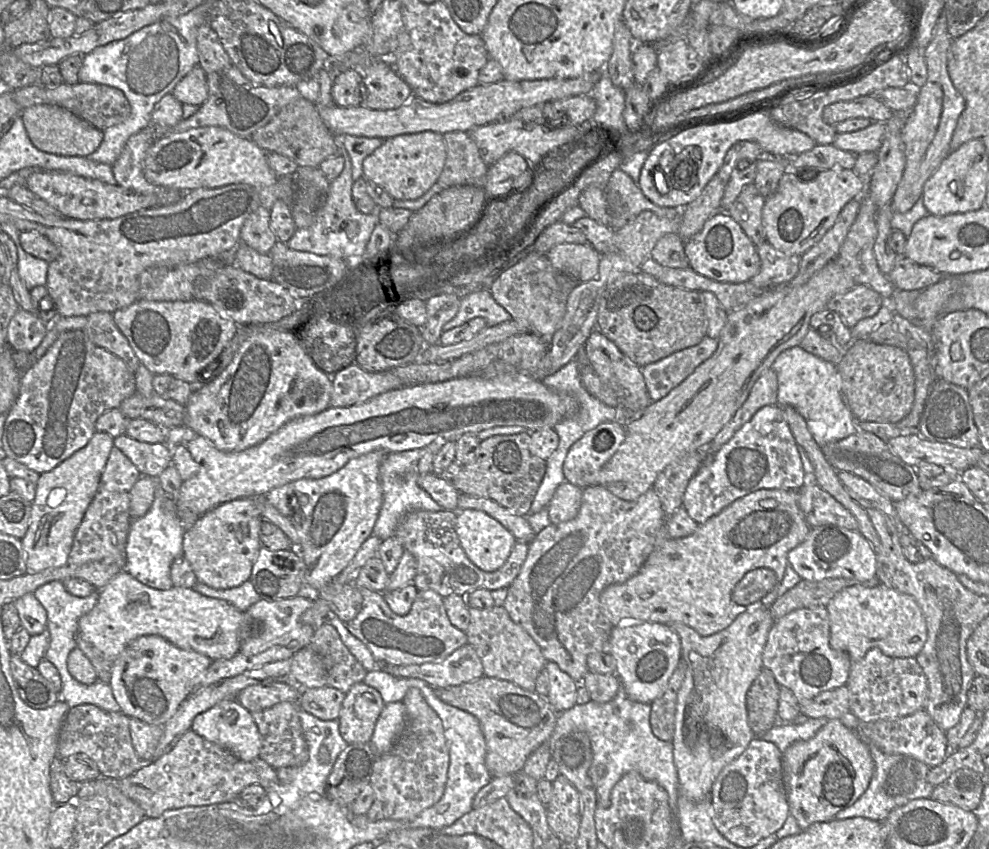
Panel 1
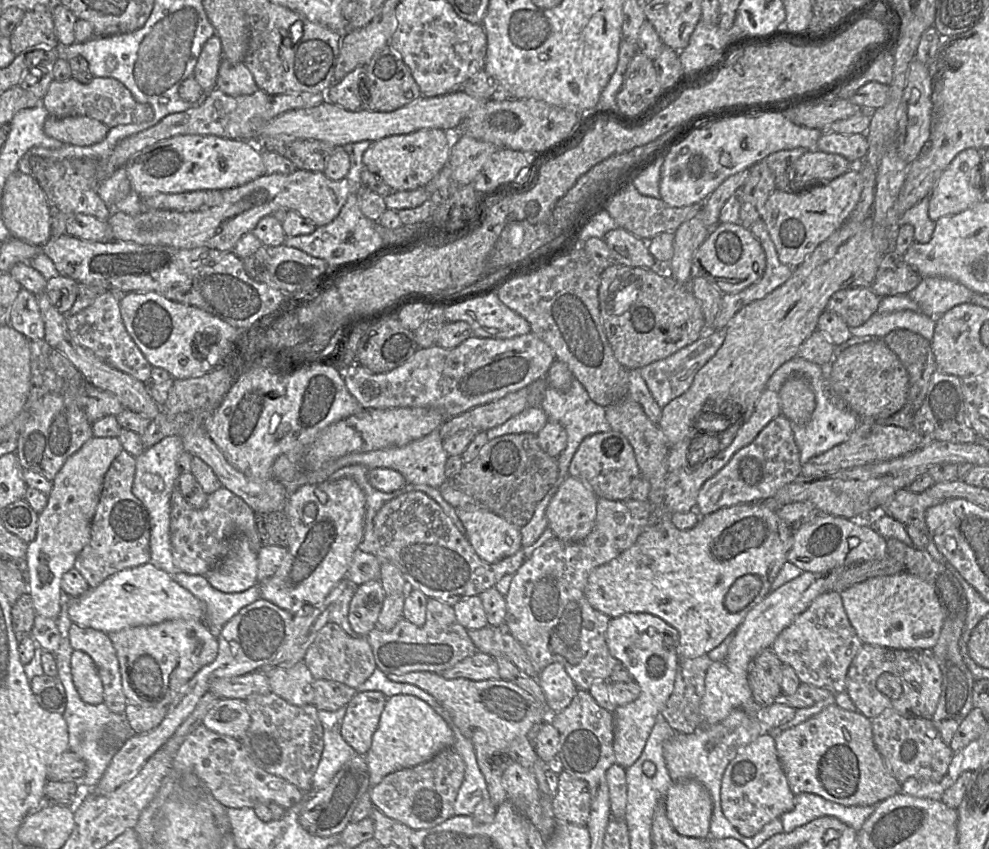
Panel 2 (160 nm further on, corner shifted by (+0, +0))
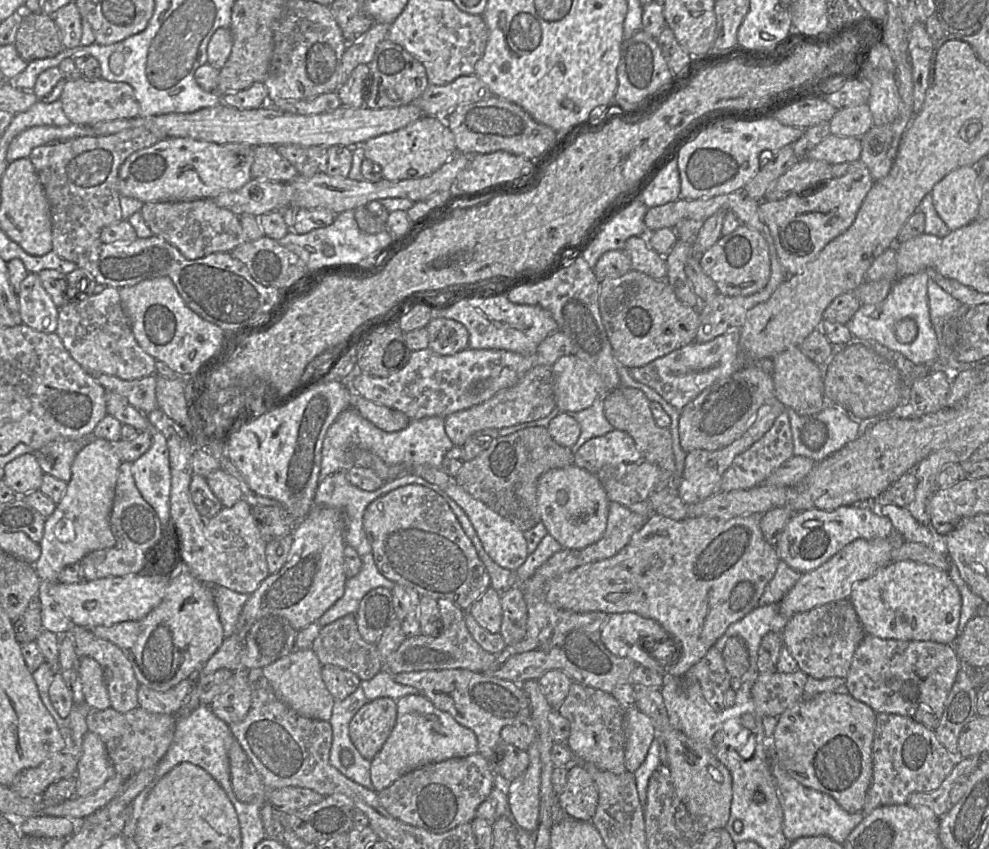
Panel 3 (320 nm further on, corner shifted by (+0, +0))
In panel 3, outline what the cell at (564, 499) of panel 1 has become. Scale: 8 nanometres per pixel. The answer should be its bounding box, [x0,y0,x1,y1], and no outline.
[538,464,609,549]

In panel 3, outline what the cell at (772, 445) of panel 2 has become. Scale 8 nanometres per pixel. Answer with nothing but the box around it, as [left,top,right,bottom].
[721,410,793,491]

